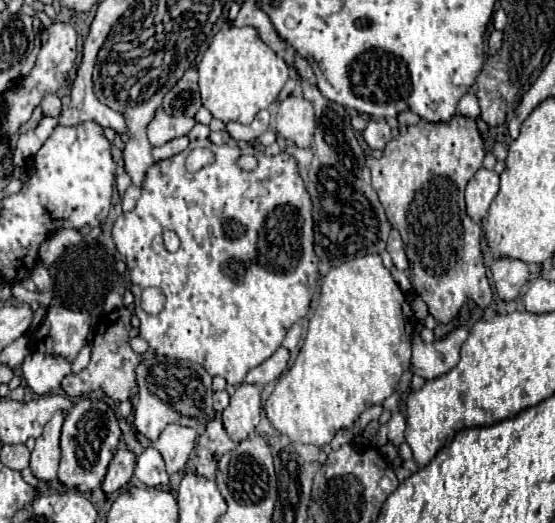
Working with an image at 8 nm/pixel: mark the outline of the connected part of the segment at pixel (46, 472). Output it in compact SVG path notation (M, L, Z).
M56 412L56 416L46 424L40 438L36 438L36 446L30 454L30 470L36 478L52 482L56 480L58 462L60 462L60 428L64 422L64 412Z

